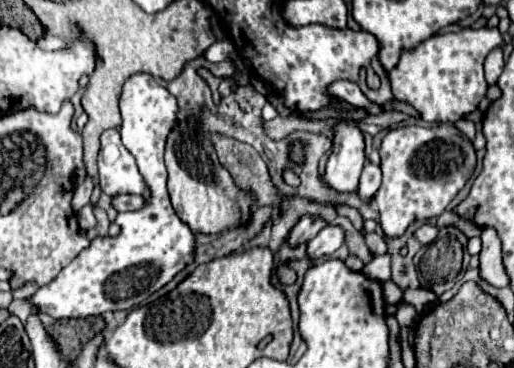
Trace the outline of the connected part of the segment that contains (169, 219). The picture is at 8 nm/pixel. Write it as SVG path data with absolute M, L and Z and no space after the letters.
M129 81L123 85L119 107L123 117L121 139L137 159L145 185L149 185L149 201L139 211L118 213L121 233L117 237L95 237L51 283L31 297L35 307L53 319L79 319L119 309L131 311L195 259L195 233L177 217L169 201L163 149L149 149L149 129L141 129L141 117L129 117Z

